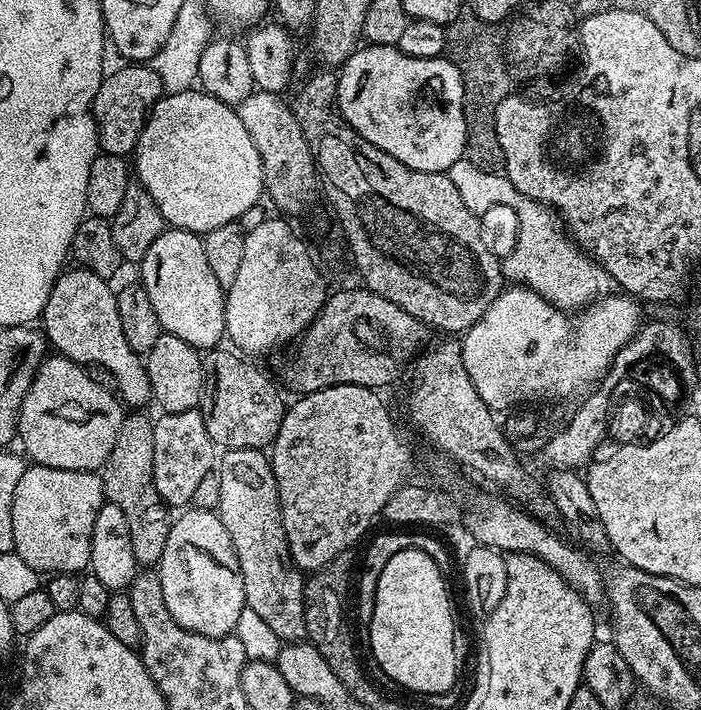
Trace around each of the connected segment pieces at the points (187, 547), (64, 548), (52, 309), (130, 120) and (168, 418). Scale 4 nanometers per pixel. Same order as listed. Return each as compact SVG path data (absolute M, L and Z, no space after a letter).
M189 507L181 516L177 515L173 519L170 526L170 538L166 538L166 550L162 550L162 558L158 565L160 573L160 581L162 582L162 598L166 598L166 610L170 610L170 614L174 618L174 622L178 622L180 626L186 630L194 630L198 634L206 634L207 636L230 636L236 631L236 623L246 607L244 603L244 587L242 586L242 574L238 566L238 554L234 554L234 542L230 542L230 534L226 534L226 526L222 526L219 515L215 511L207 508Z
M38 463L25 467L12 495L14 551L26 566L41 574L83 573L90 565L94 518L105 502L104 487L95 471L58 470Z
M79 266L61 272L44 307L42 331L49 345L66 359L85 366L106 366L116 379L119 399L129 409L140 410L145 407L144 403L152 400L148 369L141 353L130 350L130 342L126 342L122 321L118 319L116 292L112 286L98 274Z
M128 62L125 68L116 68L105 75L98 86L98 94L92 103L92 116L96 120L96 132L100 135L100 152L115 156L131 157L136 143L148 121L148 113L165 95L162 79L144 62Z
M191 408L181 412L164 412L154 420L154 486L169 506L192 504L194 490L198 490L202 478L214 471L218 460L218 448L207 433L200 410Z

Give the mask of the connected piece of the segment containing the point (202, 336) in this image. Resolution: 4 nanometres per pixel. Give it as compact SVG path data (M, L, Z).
M171 226L165 227L163 234L150 245L150 250L146 250L146 258L138 261L138 268L140 268L139 283L144 285L146 294L150 294L154 314L158 314L158 322L167 335L182 338L182 342L190 342L190 346L201 350L211 350L225 339L224 298L226 290L220 285L218 278L214 278L214 270L210 270L210 262L206 259L204 241L197 233Z

